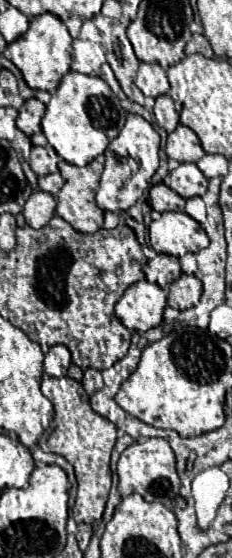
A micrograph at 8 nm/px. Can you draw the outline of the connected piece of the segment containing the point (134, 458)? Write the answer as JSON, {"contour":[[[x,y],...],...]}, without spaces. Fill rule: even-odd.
{"contour":[[[145,438],[137,440],[121,454],[117,462],[119,474],[119,492],[121,496],[129,496],[133,492],[141,494],[147,502],[161,502],[169,504],[179,494],[179,476],[175,470],[175,454],[167,440],[163,438]]]}

